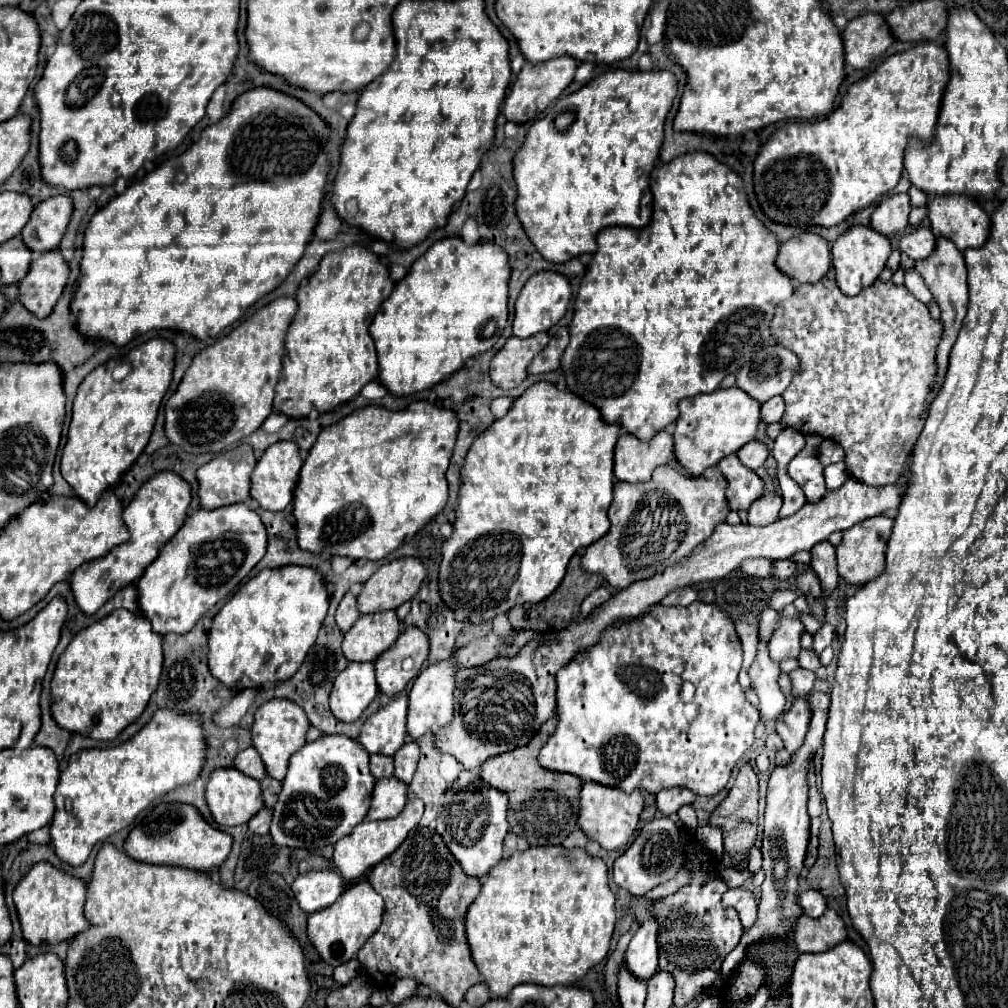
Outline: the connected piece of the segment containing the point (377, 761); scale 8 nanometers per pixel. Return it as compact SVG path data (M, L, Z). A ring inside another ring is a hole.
M372 754L370 756L370 770L374 778L388 778L394 774L394 758L384 754Z

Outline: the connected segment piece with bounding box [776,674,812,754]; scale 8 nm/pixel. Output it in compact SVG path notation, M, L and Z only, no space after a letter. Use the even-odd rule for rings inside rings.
M780 674L779 686L784 696L788 696L792 700L792 704L790 704L788 712L778 720L776 732L784 740L786 750L790 754L794 754L804 742L804 736L806 736L810 720L812 720L812 710L810 710L810 700L806 696L794 696L792 694L790 682L792 680L790 680L788 674Z

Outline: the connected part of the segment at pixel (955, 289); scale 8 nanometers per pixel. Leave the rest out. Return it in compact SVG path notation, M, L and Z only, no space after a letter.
M938 238L938 248L934 250L934 256L922 260L922 262L916 262L916 272L924 278L926 286L930 288L936 304L940 306L942 310L942 338L940 338L940 344L938 344L938 350L936 350L936 378L930 386L930 396L926 398L926 410L930 406L930 402L936 400L942 384L944 384L944 376L946 376L946 370L948 370L948 356L950 356L950 350L956 342L956 336L962 328L962 320L966 316L966 306L968 306L968 284L966 284L966 266L964 266L964 256L962 252L952 244L952 242L946 242L946 238Z

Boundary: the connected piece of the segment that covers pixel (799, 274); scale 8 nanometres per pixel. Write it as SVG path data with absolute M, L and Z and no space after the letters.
M802 232L780 246L776 266L802 284L818 282L830 268L830 242L814 232Z

